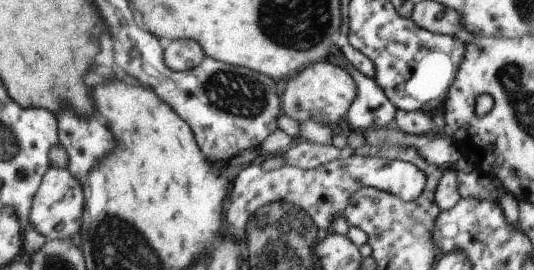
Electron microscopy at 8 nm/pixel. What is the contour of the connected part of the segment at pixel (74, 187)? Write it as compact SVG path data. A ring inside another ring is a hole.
M54 167L46 172L40 189L36 192L30 223L48 240L73 239L78 241L78 231L82 227L80 217L84 211L84 191L78 179L72 175L69 167Z

